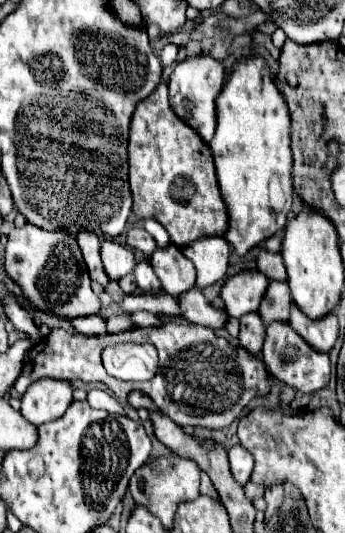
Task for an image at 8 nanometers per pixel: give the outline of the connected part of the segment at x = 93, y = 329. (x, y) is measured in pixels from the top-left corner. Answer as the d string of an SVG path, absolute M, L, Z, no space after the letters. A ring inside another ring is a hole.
M86 315L86 317L74 317L70 319L72 327L82 333L82 335L102 335L106 333L106 325L104 319L98 315Z

